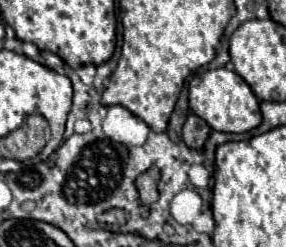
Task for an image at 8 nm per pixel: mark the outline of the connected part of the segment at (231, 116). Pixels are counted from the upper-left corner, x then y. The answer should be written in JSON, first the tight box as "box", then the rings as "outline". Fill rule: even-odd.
{"box":[189,69,261,133],"outline":[[[211,69],[199,71],[189,81],[189,107],[195,115],[211,125],[215,131],[225,133],[245,133],[255,129],[261,123],[259,99],[251,91],[251,87],[231,69]]]}

